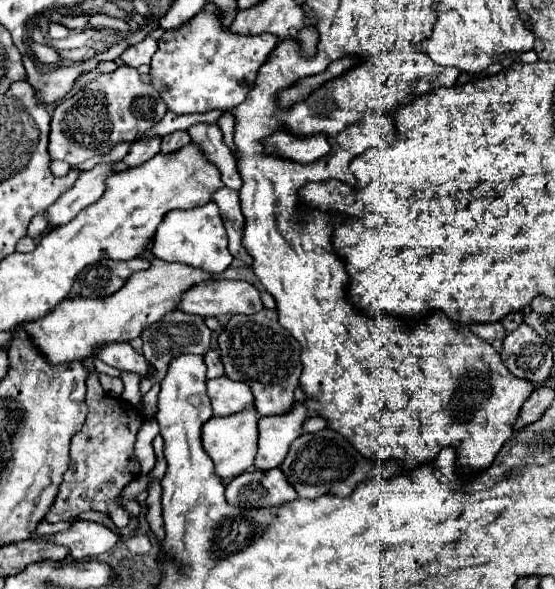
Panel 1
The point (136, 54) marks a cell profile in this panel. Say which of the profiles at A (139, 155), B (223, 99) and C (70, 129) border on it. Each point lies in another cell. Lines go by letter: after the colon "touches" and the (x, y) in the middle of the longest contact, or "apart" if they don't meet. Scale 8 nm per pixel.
A: apart
B: touches (154, 52)
C: touches (131, 66)

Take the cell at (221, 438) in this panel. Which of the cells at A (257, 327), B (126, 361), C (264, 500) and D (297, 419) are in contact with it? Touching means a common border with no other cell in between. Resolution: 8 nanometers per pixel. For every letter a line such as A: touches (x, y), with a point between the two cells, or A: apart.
A: touches (256, 411)
B: apart
C: touches (236, 476)
D: touches (257, 440)

